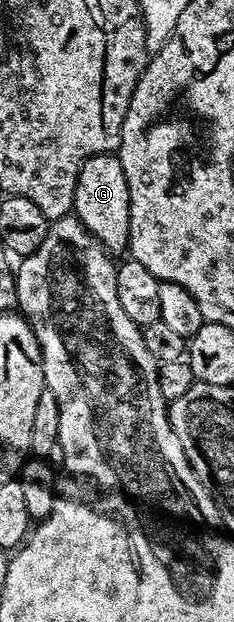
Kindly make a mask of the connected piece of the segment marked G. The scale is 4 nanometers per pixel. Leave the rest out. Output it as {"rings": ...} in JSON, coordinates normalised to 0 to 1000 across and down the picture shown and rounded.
{"rings":[[[496,246],[410,248],[346,267],[338,289],[321,296],[312,344],[470,405],[530,404],[551,394],[551,304],[543,283],[526,283],[526,264]]]}

